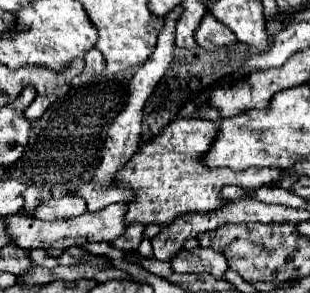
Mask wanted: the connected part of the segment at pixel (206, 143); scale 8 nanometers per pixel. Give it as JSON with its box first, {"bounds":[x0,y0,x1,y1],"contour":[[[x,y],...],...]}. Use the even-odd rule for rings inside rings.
{"bounds":[114,117,281,225],"contour":[[[183,117],[171,121],[167,127],[161,129],[161,133],[155,139],[139,147],[139,151],[131,157],[131,161],[117,171],[114,183],[116,186],[129,187],[138,198],[129,205],[125,215],[127,225],[135,222],[143,225],[164,225],[187,213],[217,211],[223,205],[231,203],[227,197],[221,195],[221,187],[225,185],[237,185],[247,195],[251,195],[259,187],[275,187],[281,181],[281,169],[233,171],[223,167],[221,169],[205,167],[203,157],[211,149],[217,133],[219,133],[217,121]]]}

